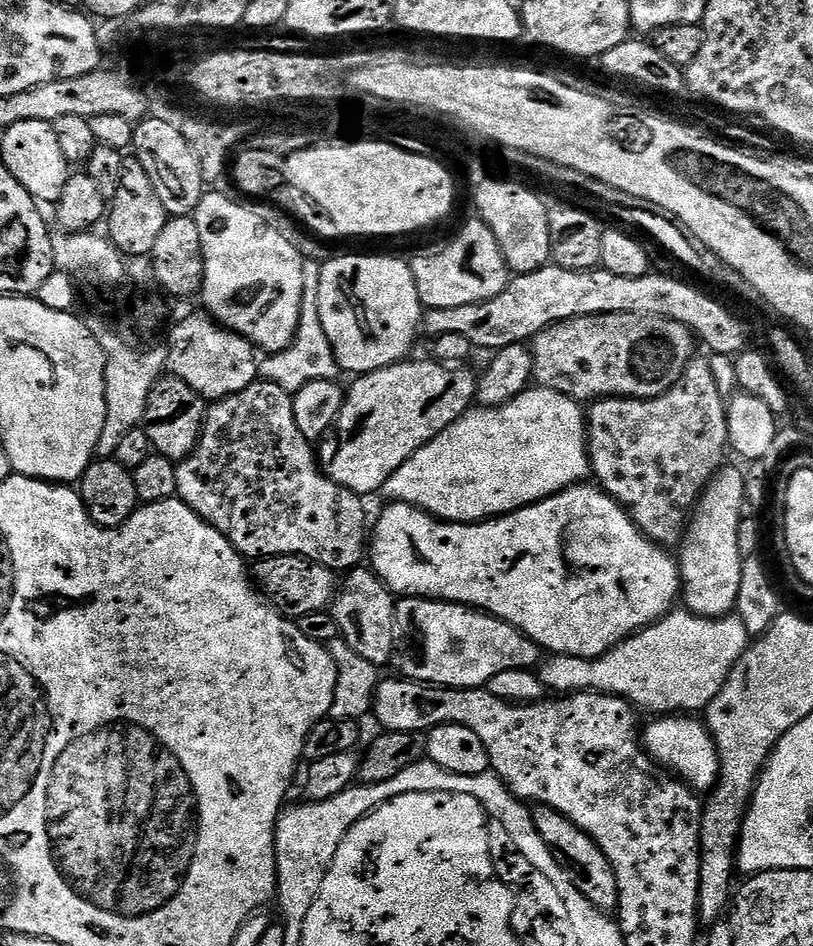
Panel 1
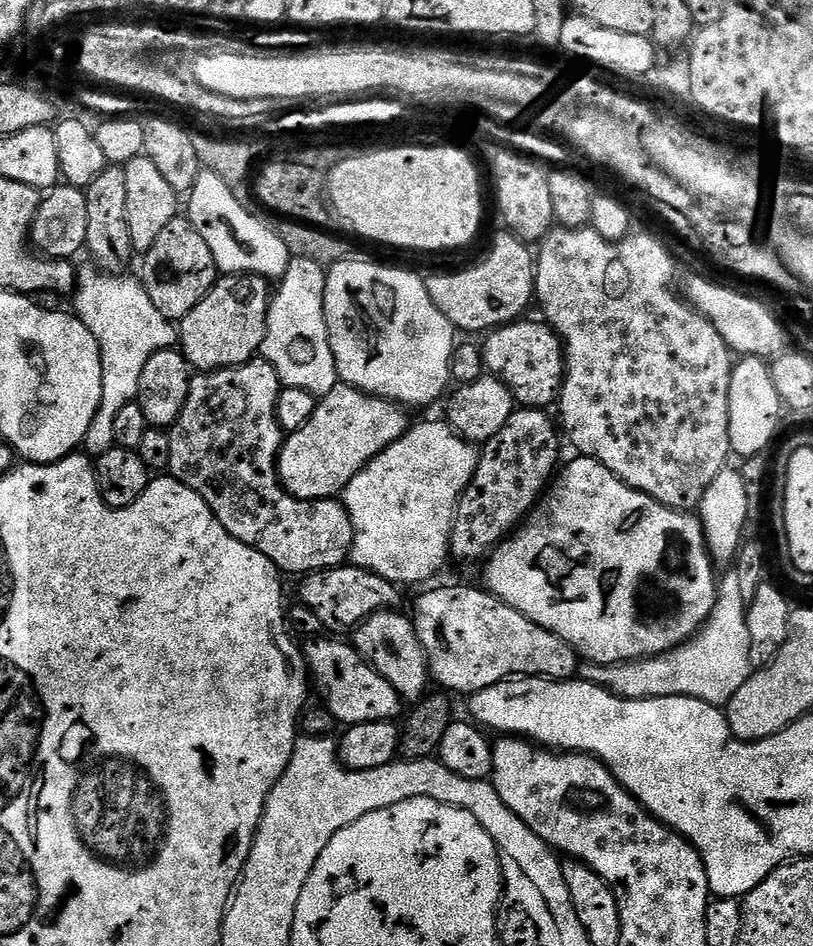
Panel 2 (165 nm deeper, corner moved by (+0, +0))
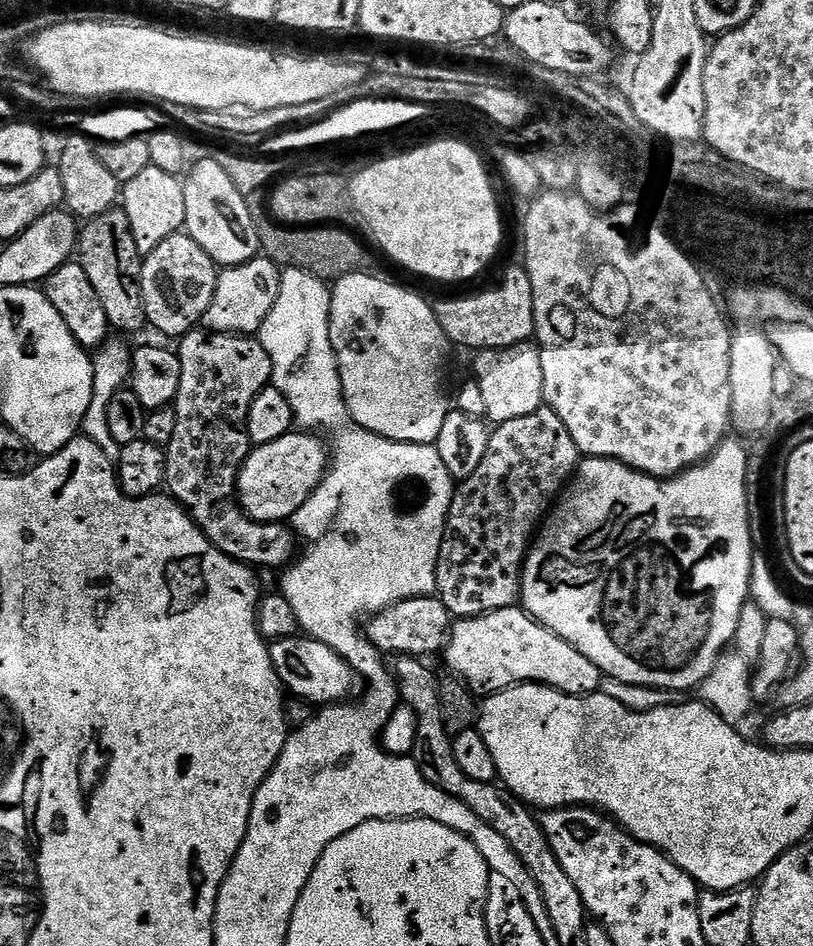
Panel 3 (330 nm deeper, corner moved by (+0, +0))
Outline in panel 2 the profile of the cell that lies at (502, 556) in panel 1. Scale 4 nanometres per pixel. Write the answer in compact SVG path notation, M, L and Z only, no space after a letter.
M577 455L575 459L559 469L558 475L551 481L550 487L532 509L526 522L521 523L514 534L509 535L488 557L483 565L483 568L485 567L483 587L493 596L497 596L502 603L518 610L526 619L533 620L538 626L550 630L555 636L565 640L583 659L585 656L586 659L593 660L593 665L596 666L615 666L634 660L647 660L651 656L661 656L664 652L685 644L710 618L716 605L718 591L718 575L716 576L715 572L717 569L714 567L712 557L708 555L708 545L704 542L704 528L700 525L699 519L686 512L673 512L671 508L662 506L649 496L626 487L616 475L606 470L606 466L602 466L597 460L581 455Z

